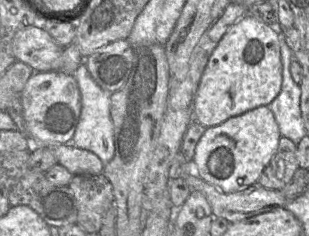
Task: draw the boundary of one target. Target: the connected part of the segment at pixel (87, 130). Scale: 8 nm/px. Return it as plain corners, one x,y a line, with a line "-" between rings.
79,64
73,73
81,96
81,113
71,140
73,146
96,154
106,165
111,161
115,152
114,130
110,116
110,98
112,93
102,89
91,77
86,65

